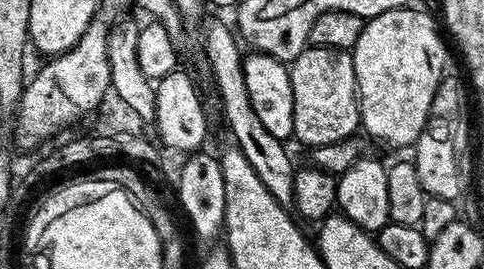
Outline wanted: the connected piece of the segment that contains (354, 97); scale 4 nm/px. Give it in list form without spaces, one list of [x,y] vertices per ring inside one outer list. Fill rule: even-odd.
[[[308,45],[301,56],[290,63],[289,73],[293,84],[294,137],[300,138],[307,148],[346,142],[355,129],[360,129],[359,89],[351,51]]]

